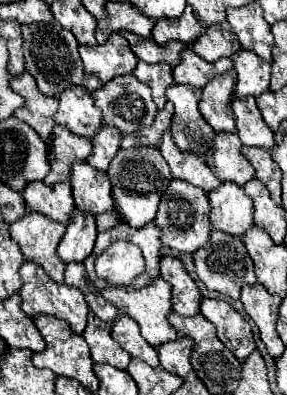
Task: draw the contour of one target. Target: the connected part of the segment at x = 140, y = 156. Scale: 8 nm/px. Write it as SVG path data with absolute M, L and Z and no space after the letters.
M132 147L132 149L120 149L116 153L116 157L110 161L108 167L108 179L112 183L112 197L114 197L114 205L118 215L122 217L124 223L128 223L130 227L142 227L146 223L150 223L156 215L158 203L162 193L166 191L168 183L172 181L170 169L164 161L164 157L160 155L158 147Z

